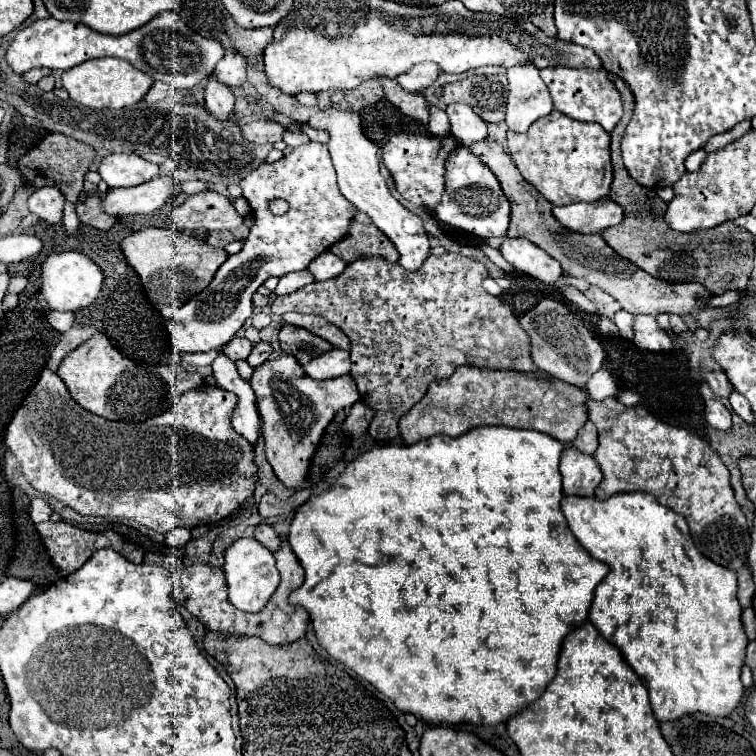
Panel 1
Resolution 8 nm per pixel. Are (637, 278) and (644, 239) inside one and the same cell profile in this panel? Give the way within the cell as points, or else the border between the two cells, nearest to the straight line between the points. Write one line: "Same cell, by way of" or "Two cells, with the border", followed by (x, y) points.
Two cells, with the border (601, 234), (604, 240), (617, 253), (625, 256), (629, 261), (635, 263), (637, 267), (644, 269), (649, 275), (669, 283), (689, 284), (692, 282)

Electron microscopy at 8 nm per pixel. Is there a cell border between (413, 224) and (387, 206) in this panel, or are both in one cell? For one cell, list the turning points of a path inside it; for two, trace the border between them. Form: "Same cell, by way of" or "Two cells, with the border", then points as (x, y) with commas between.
Same cell, by way of (411, 219)

